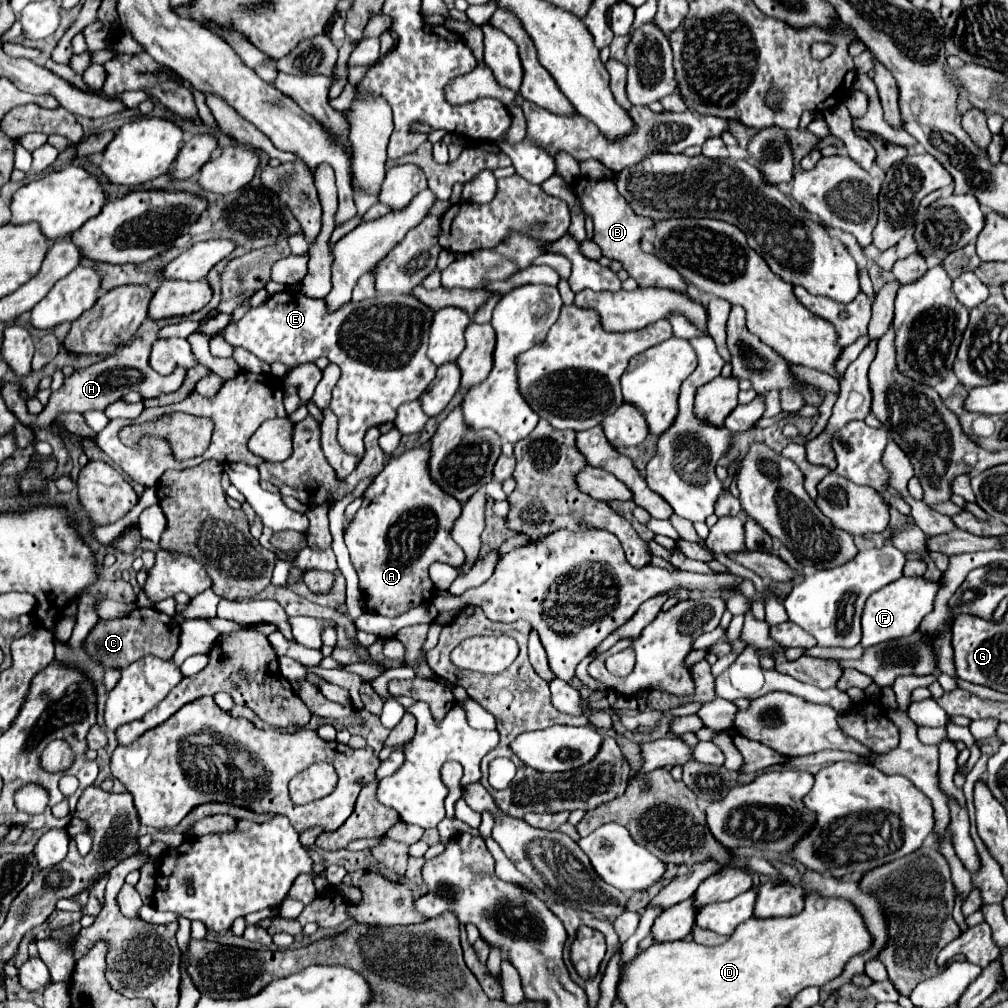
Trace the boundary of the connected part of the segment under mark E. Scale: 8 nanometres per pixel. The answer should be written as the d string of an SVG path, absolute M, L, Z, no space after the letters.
M282 290L270 296L264 304L252 308L244 314L242 320L224 328L224 338L232 346L242 346L256 354L262 362L274 364L282 362L286 368L296 368L302 362L314 362L320 356L326 356L330 362L338 364L342 376L332 391L330 410L338 416L338 442L350 454L364 454L364 432L370 426L380 426L396 418L396 410L404 402L418 400L420 394L434 380L436 366L428 364L426 346L428 330L432 324L434 310L426 304L420 304L412 294L380 294L362 302L342 304L336 312L328 312L324 300L314 300L296 290Z

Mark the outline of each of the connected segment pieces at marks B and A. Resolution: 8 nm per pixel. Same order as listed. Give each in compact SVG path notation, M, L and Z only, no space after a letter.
M578 176L572 182L572 190L582 202L584 214L590 214L596 226L596 244L602 248L602 254L618 260L624 264L626 272L638 282L642 288L674 288L674 292L686 292L688 294L688 284L684 278L668 264L664 264L660 258L654 254L646 254L640 250L640 238L644 228L652 228L654 220L636 216L628 202L618 194L614 180L584 180L584 176Z
M414 448L406 450L400 458L390 458L386 468L376 476L376 480L370 484L370 488L364 492L364 502L360 510L356 512L354 520L350 520L344 526L344 540L350 552L352 566L360 580L360 592L366 602L368 612L376 612L376 606L398 606L398 602L414 602L426 604L426 598L422 598L422 592L430 588L430 598L434 594L434 584L430 580L428 568L434 562L444 562L452 566L464 564L464 550L452 540L450 530L454 520L462 512L462 504L440 492L440 488L430 480L428 476L428 448Z

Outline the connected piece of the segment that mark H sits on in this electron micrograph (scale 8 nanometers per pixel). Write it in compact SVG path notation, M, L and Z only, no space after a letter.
M134 338L130 344L122 346L120 350L116 350L112 356L104 358L102 362L90 366L90 368L80 368L76 370L70 378L66 378L64 386L58 392L52 392L50 402L44 406L44 410L40 414L30 414L26 410L26 402L20 398L20 388L14 382L8 382L4 388L8 388L8 398L6 406L12 410L12 414L30 428L48 428L62 412L86 412L86 410L104 410L108 404L116 402L120 396L124 396L130 390L138 390L142 394L142 398L152 398L152 396L160 396L166 392L174 392L176 388L180 388L183 383L186 368L178 367L170 376L160 376L156 374L150 364L148 364L148 356L150 356L150 348L148 344L142 342L142 338Z

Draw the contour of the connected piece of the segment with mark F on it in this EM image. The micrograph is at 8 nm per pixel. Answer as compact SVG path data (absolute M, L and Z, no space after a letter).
M902 576L900 580L880 588L874 592L864 606L862 612L862 646L870 648L886 640L896 640L896 638L906 638L914 634L922 622L922 618L932 610L934 596L938 590L938 582L926 582L924 578L906 578Z

